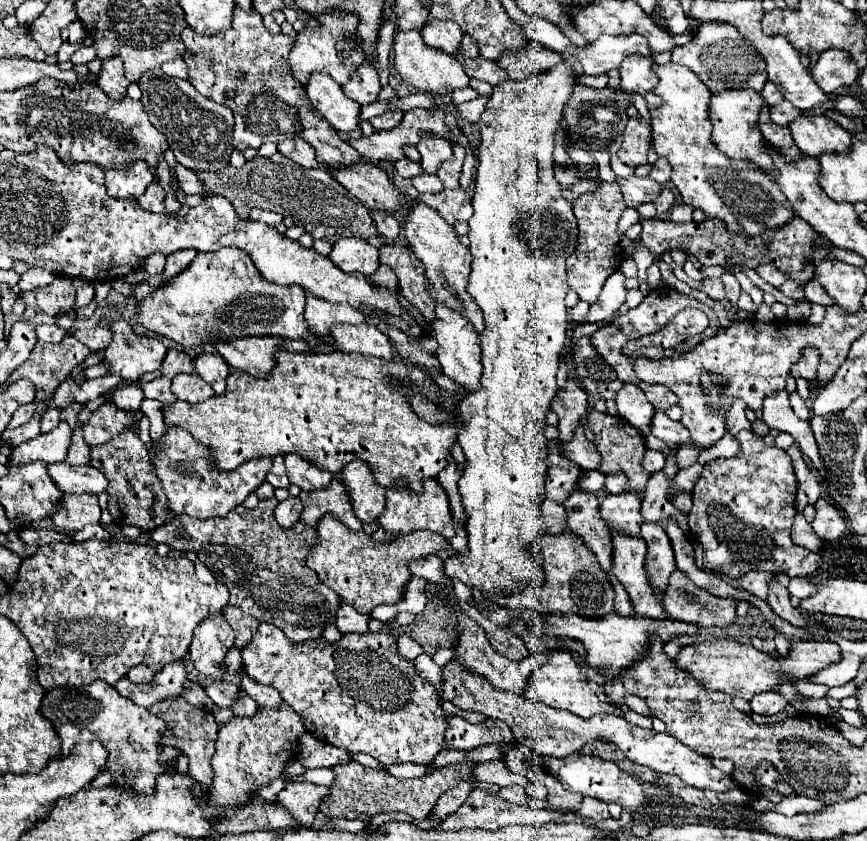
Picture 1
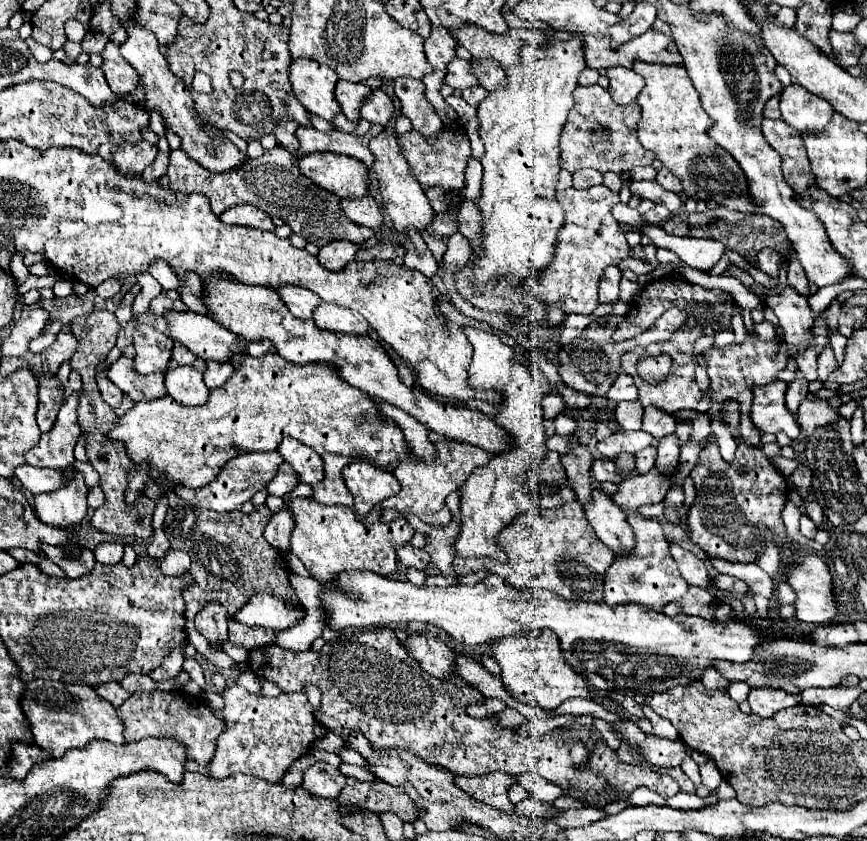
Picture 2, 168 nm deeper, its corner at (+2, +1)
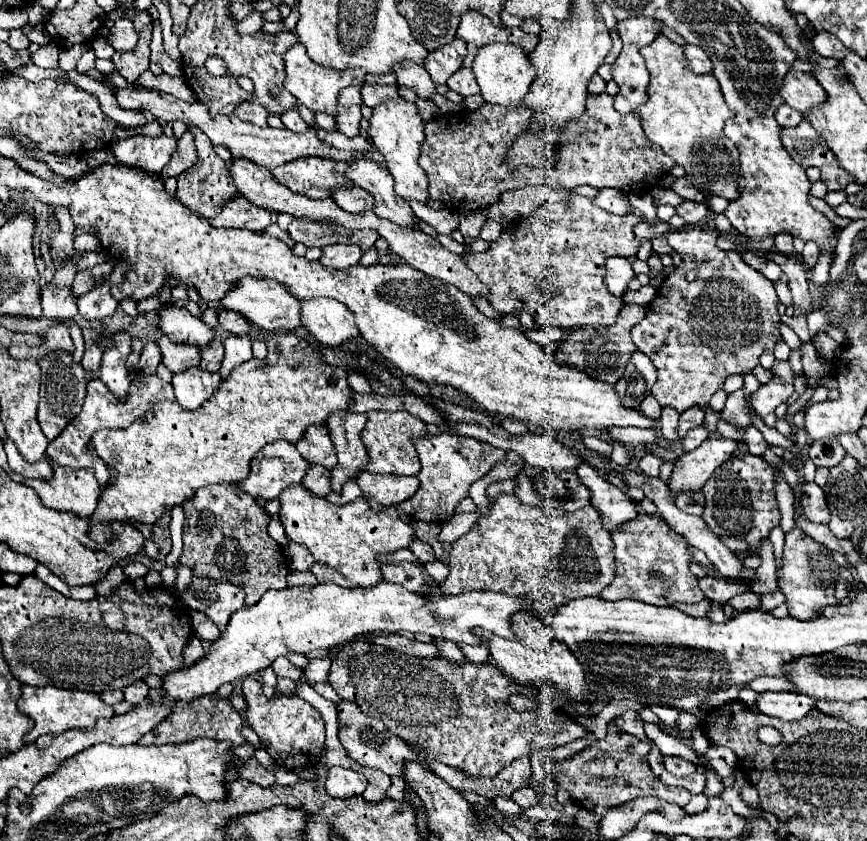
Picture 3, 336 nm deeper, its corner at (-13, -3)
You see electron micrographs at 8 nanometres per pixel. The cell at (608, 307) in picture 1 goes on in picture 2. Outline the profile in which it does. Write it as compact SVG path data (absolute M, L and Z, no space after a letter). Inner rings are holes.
M609 267L605 269L605 277L601 279L601 289L599 289L599 303L601 305L615 305L619 301L619 281L623 273L619 267Z

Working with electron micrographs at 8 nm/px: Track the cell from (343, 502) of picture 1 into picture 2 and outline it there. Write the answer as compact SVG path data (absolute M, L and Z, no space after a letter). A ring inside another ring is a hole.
M331 453L323 455L325 481L313 485L315 501L325 501L327 505L345 505L345 507L353 509L353 495L347 489L347 485L343 481L343 473L341 473L349 461L353 461L353 459L341 457L341 455L331 455Z

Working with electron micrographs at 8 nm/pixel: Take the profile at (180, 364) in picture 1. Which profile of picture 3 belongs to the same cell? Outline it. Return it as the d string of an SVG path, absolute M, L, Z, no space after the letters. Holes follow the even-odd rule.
M218 339L218 343L212 343L204 349L204 359L202 359L202 369L206 371L218 371L220 369L220 363L222 363L222 357L224 357L224 347L222 347L222 341ZM216 347L216 353L212 351Z

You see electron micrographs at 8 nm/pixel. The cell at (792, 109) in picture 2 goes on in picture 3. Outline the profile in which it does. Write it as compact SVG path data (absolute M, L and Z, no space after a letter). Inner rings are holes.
M790 69L784 77L780 95L792 109L806 113L808 109L812 109L824 101L826 91L820 87L820 83L810 73Z

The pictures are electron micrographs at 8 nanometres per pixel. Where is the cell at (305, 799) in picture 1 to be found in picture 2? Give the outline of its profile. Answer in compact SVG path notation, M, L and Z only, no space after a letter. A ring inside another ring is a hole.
M317 761L303 773L301 787L319 799L337 799L339 791L345 787L345 777L339 769L325 761Z

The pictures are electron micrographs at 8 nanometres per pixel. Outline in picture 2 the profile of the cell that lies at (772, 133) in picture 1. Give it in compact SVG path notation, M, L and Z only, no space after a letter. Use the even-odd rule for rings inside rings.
M763 119L761 123L763 135L767 143L781 155L783 159L783 177L787 185L795 191L801 193L805 187L813 185L813 173L809 169L809 159L803 147L803 139L785 125L781 119Z

